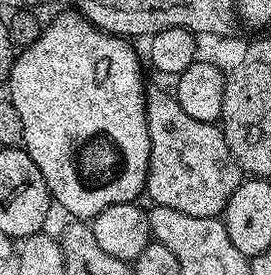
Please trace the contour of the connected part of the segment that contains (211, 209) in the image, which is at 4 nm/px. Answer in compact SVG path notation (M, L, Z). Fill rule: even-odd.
M151 88L146 93L146 118L148 119L148 139L150 140L150 162L146 176L145 196L156 205L172 207L172 211L184 211L184 215L197 217L218 217L225 214L232 191L241 185L244 173L229 150L221 128L215 122L192 119L184 112L173 92Z

